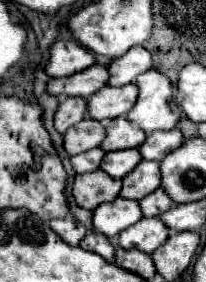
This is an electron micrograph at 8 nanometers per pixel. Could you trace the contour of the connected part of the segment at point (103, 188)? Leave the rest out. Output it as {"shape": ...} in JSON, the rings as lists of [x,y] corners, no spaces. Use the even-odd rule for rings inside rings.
{"shape":[[[97,169],[97,171],[75,177],[73,197],[77,203],[87,203],[87,205],[79,205],[79,207],[93,211],[101,203],[113,201],[119,195],[119,189],[121,189],[121,181],[109,177],[105,171]],[[89,203],[95,203],[95,205],[89,205]]]}

